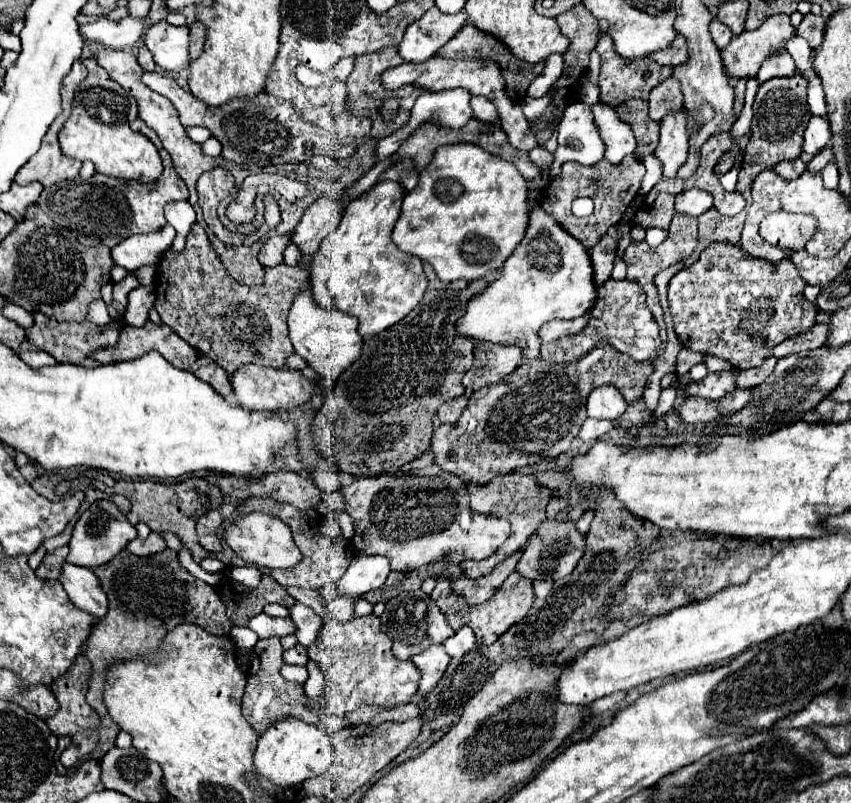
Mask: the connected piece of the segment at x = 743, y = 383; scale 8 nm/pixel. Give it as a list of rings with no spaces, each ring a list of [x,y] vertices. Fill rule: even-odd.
[[[767,357],[767,361],[759,367],[759,369],[747,369],[747,371],[737,371],[737,381],[739,381],[739,389],[747,389],[747,387],[757,387],[759,383],[763,383],[773,367],[777,363],[777,357]]]

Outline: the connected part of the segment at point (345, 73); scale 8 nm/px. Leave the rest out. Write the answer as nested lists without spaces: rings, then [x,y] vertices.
[[[354,58],[341,59],[334,67],[334,75],[341,81],[345,81],[354,67]]]

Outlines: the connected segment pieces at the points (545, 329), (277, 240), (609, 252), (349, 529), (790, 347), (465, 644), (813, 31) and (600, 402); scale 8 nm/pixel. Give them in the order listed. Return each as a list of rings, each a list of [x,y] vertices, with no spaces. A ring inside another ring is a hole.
[[[589,309],[585,315],[581,315],[581,317],[577,317],[577,319],[571,319],[571,321],[557,321],[557,319],[555,319],[555,321],[547,321],[547,323],[541,327],[539,337],[541,337],[543,343],[551,343],[551,341],[555,341],[555,339],[559,339],[559,337],[563,337],[563,335],[579,333],[579,331],[587,325],[589,317],[591,317],[591,309]]]
[[[275,235],[269,241],[265,241],[259,251],[259,263],[265,267],[275,267],[283,263],[283,251],[289,245],[289,241],[291,241],[289,235]]]
[[[613,225],[601,239],[597,245],[593,245],[589,249],[589,257],[593,263],[593,277],[595,277],[595,285],[603,285],[613,271],[613,251],[619,247],[619,235],[621,229],[619,225]]]
[[[335,513],[335,519],[339,521],[339,525],[341,525],[341,529],[343,529],[343,537],[347,539],[347,541],[351,541],[351,537],[353,537],[353,521],[351,521],[351,517],[347,515],[347,513]]]
[[[825,323],[823,325],[813,325],[807,333],[789,337],[783,343],[779,343],[775,347],[775,353],[773,355],[787,357],[791,353],[801,353],[801,351],[807,351],[807,349],[823,347],[827,343],[827,337],[829,337],[829,325],[825,325]]]
[[[461,627],[451,637],[445,639],[443,647],[451,657],[463,657],[475,645],[475,635],[469,627]]]
[[[809,13],[809,15],[803,17],[801,25],[797,27],[797,35],[803,37],[803,39],[807,39],[807,43],[815,49],[815,47],[819,47],[821,41],[823,41],[825,23],[827,23],[827,19],[825,19],[823,15],[813,15],[813,13]]]
[[[603,385],[599,389],[593,389],[587,399],[587,415],[595,419],[619,419],[627,409],[627,403],[619,389],[613,385]]]

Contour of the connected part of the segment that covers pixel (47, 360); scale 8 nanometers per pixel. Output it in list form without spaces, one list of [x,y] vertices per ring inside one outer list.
[[[35,349],[21,351],[19,357],[21,357],[29,367],[35,367],[35,369],[45,367],[45,365],[55,365],[55,363],[57,363],[49,353],[45,353],[45,351],[35,351]]]

